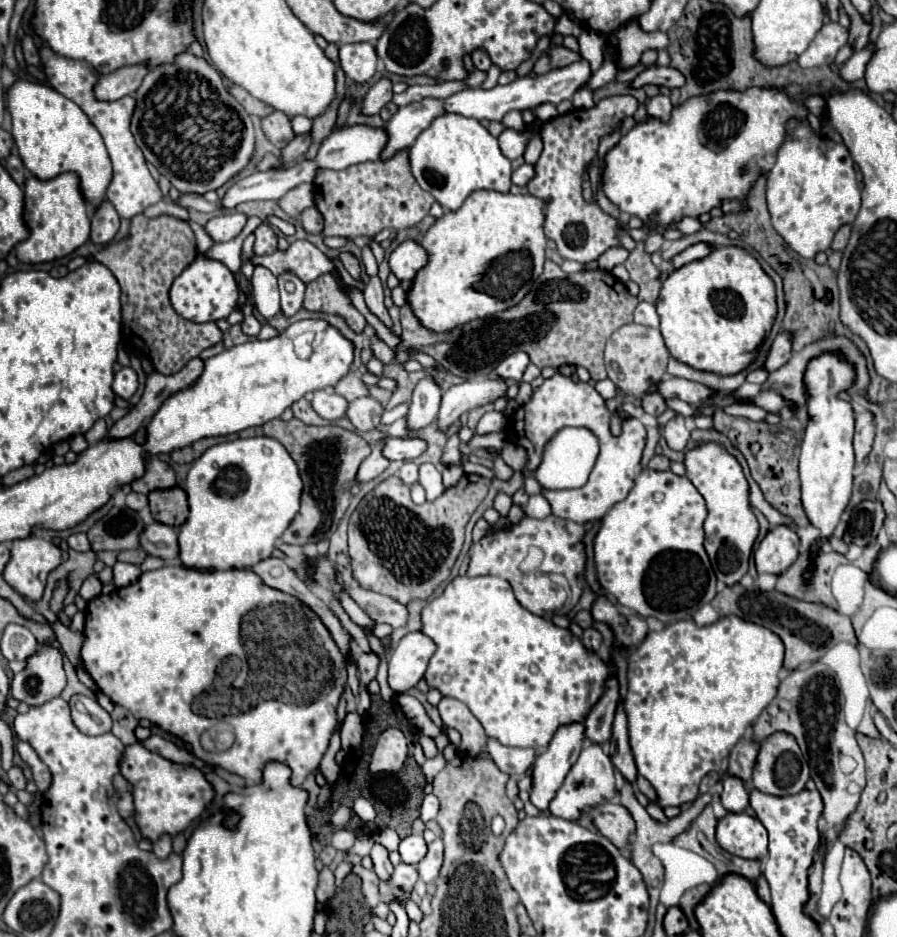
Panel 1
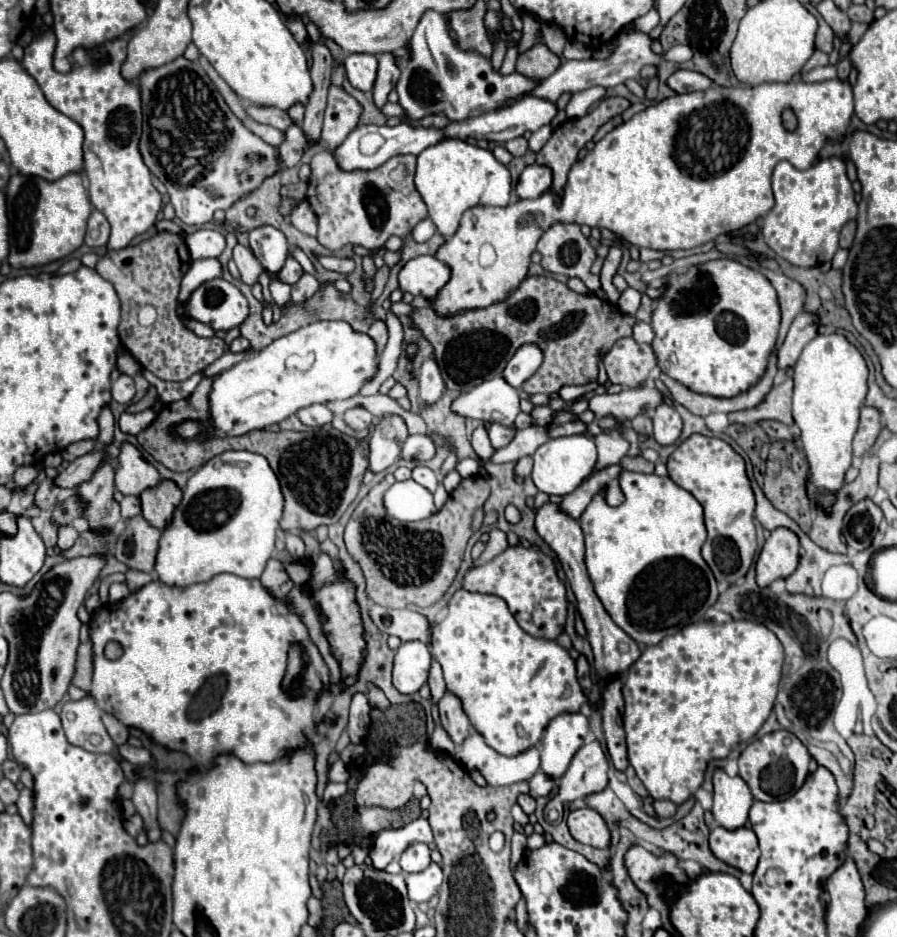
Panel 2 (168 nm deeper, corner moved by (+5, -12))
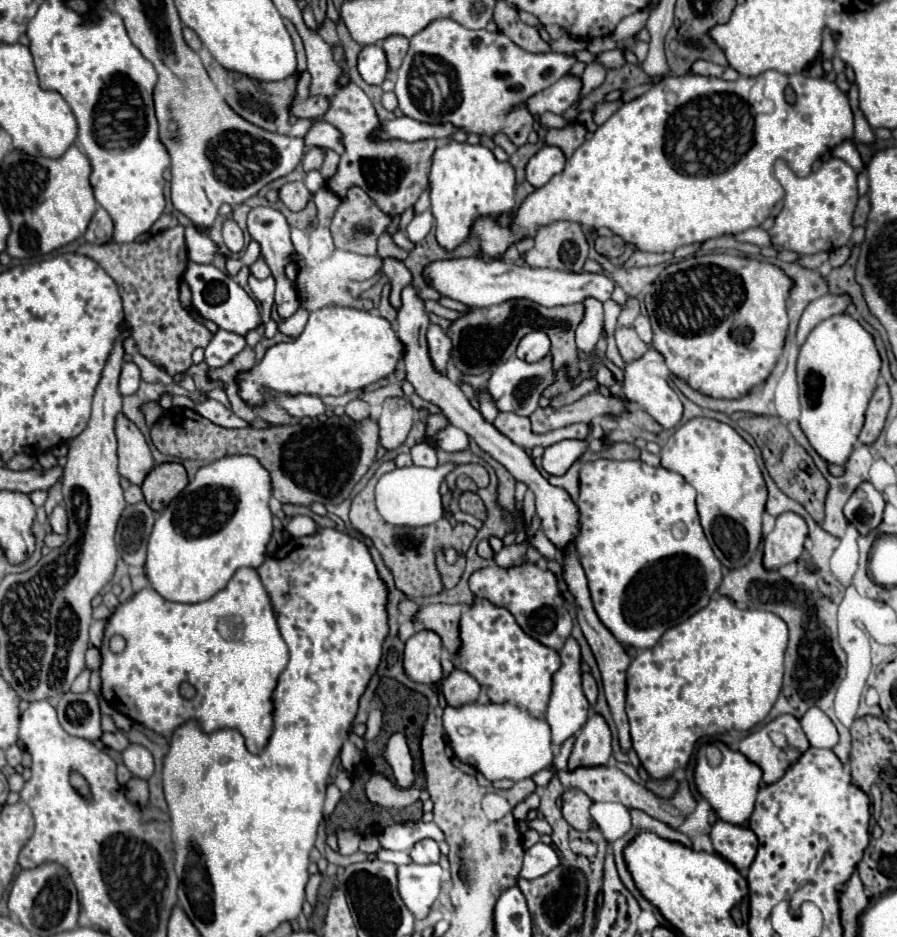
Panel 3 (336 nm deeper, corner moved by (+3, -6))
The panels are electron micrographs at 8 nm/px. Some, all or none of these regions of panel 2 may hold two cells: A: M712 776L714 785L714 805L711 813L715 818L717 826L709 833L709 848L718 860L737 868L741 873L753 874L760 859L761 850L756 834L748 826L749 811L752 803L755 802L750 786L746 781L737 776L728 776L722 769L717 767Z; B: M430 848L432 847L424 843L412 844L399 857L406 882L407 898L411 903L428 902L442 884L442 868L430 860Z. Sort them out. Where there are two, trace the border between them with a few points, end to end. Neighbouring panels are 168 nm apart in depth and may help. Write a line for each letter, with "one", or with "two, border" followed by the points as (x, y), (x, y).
A: two, border (717, 825), (727, 829), (747, 826)
B: two, border (432, 862), (420, 871), (404, 873)

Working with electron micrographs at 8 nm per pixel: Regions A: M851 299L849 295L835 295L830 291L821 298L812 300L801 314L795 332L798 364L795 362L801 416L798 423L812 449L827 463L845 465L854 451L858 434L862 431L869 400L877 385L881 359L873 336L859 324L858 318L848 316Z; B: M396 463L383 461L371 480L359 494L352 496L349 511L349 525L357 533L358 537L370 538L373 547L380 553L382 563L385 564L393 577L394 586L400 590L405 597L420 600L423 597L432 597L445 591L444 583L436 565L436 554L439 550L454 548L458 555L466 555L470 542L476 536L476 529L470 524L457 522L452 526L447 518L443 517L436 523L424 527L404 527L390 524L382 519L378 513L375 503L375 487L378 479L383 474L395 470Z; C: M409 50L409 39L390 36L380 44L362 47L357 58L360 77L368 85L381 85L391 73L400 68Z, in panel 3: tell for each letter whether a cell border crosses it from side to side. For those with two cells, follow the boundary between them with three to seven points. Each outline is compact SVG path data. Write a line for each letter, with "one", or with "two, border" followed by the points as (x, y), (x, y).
A: two, border (847, 312), (836, 313), (820, 321), (807, 334), (798, 348)
B: one
C: two, border (380, 44), (381, 49), (385, 53), (387, 68), (391, 72)

